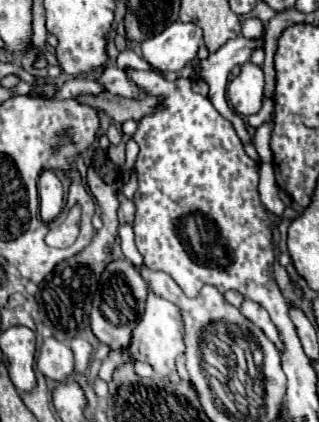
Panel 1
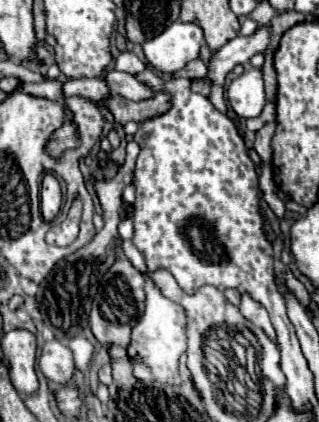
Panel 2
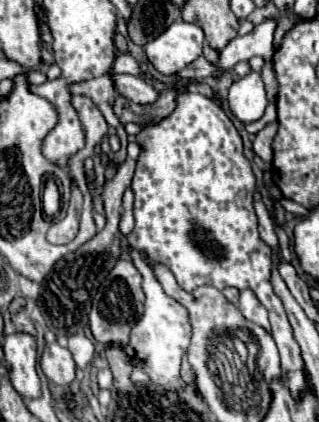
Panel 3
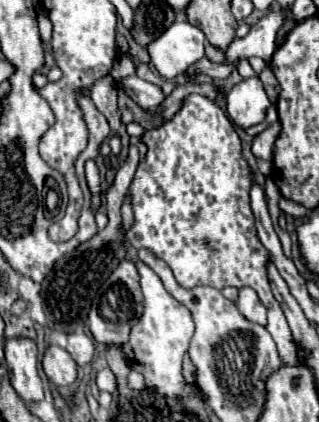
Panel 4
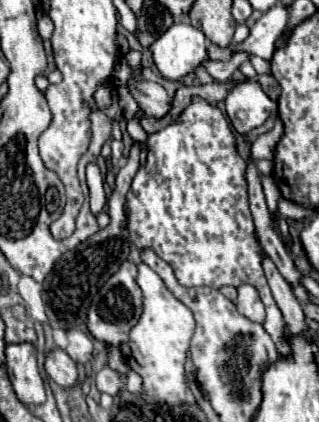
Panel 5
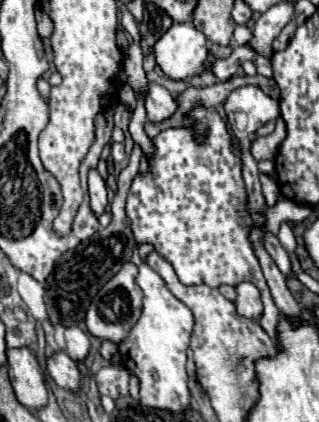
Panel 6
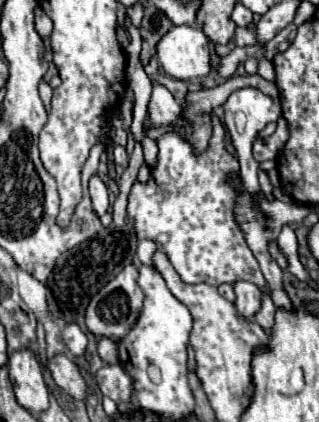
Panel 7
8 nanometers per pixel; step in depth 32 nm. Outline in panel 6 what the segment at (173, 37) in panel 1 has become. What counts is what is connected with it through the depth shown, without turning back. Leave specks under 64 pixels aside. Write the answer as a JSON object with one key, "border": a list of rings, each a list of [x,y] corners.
{"border":[[[174,22],[154,44],[158,68],[172,80],[186,80],[204,70],[208,60],[206,36],[190,22]]]}

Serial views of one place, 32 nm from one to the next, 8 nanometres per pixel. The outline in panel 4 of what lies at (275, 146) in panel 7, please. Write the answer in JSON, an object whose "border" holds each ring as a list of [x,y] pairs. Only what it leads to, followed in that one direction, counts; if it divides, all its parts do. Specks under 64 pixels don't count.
{"border":[[[274,122],[272,126],[268,126],[264,132],[260,132],[254,142],[252,142],[252,152],[256,158],[262,160],[272,160],[272,152],[274,152],[274,140],[280,132],[280,122]]]}

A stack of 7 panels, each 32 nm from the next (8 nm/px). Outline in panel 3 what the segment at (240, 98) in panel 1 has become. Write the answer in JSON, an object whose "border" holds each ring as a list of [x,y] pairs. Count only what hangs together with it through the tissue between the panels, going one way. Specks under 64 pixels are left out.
{"border":[[[252,70],[250,74],[232,82],[228,90],[228,104],[232,114],[244,124],[258,120],[268,106],[260,72]]]}

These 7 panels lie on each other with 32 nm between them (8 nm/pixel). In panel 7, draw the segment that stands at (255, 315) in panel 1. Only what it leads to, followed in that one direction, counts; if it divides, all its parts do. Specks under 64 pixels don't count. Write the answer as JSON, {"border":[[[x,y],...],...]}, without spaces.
{"border":[[[236,282],[234,284],[234,292],[236,292],[236,308],[242,316],[252,318],[258,310],[260,310],[260,288],[254,286],[252,282]]]}

